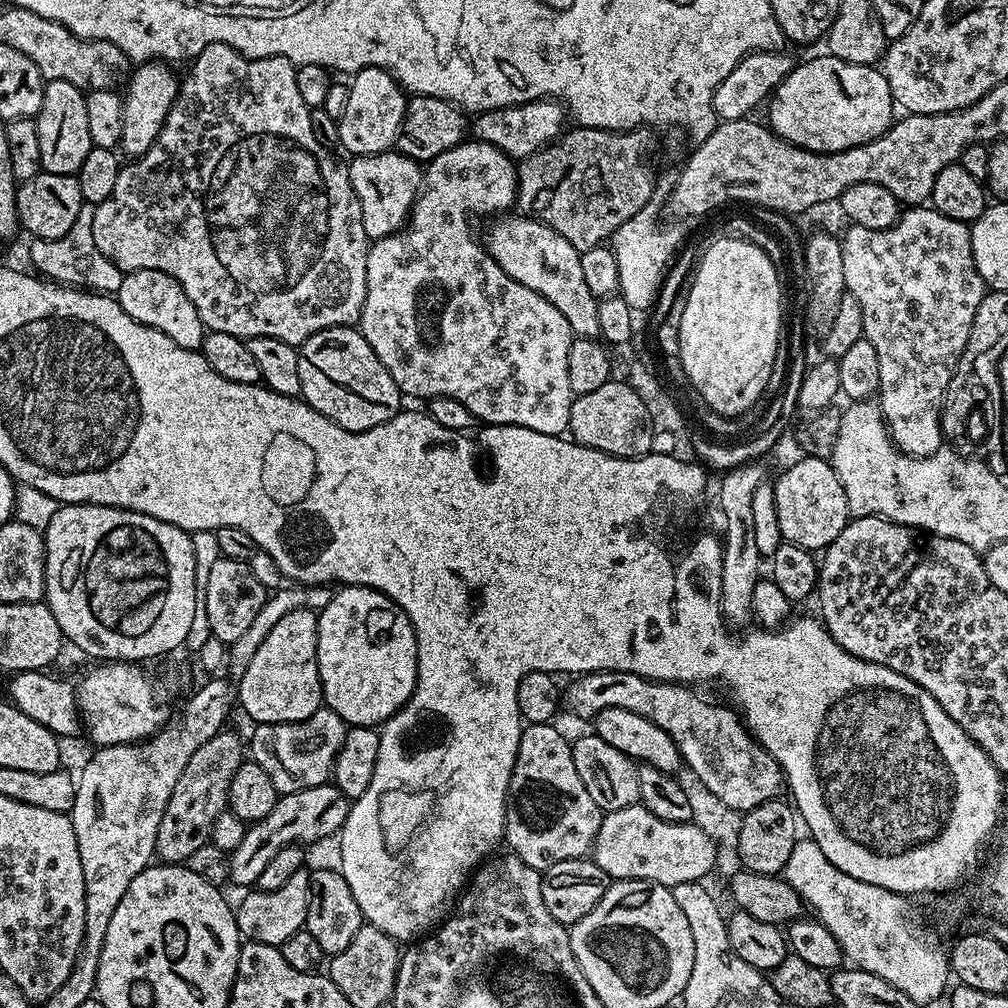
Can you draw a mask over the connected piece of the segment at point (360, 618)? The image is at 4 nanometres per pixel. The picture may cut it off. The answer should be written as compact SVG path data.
M344 586L333 591L329 604L318 612L316 661L324 691L324 704L333 708L345 725L357 728L379 726L400 711L400 707L412 697L412 691L416 689L416 632L412 629L408 615L386 594L373 588Z

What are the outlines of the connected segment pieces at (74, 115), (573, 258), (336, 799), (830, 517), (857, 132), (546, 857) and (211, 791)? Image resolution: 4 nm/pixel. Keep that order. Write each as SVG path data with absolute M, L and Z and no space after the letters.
M49 80L44 85L42 106L35 116L38 130L38 147L42 149L41 169L50 174L76 176L82 162L92 150L92 139L86 119L85 93L70 86L70 82Z
M500 214L491 221L488 233L482 236L482 243L488 253L506 270L514 282L522 282L530 290L542 294L546 302L550 302L558 310L562 310L562 318L570 322L573 337L600 336L598 326L598 298L590 294L586 286L586 277L582 274L580 251L562 234L558 234L541 220L523 214Z
M329 782L307 788L298 793L298 798L277 799L274 810L266 814L266 818L248 824L248 833L238 842L238 846L228 857L228 878L234 885L255 885L258 874L266 870L270 858L278 854L278 850L289 846L309 846L324 840L327 836L335 837L340 827L346 822L350 801Z
M801 455L799 459L772 484L778 526L787 543L809 550L823 550L848 525L850 517L846 490L842 490L842 482L838 482L838 474L829 461L805 455Z
M823 55L816 56L805 64L797 63L792 73L776 87L776 91L772 93L766 104L768 127L786 142L811 152L841 152L847 148L862 146L892 127L894 101L883 71L870 64L842 62L842 58L837 56Z
M528 724L521 731L506 798L504 840L519 860L537 870L563 860L587 857L596 841L602 815L586 786L582 786L582 778L578 778L569 737L564 737L554 725Z
M229 730L217 733L210 738L186 762L174 794L162 814L156 839L156 856L166 864L184 864L198 850L198 846L209 843L212 834L212 823L218 814L228 808L228 791L234 774L238 774L241 764L246 760L246 744Z

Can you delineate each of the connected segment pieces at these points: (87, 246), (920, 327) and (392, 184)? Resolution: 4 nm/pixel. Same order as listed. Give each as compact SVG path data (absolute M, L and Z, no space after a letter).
M85 206L78 214L74 226L62 234L62 238L53 240L31 241L28 248L28 260L33 264L35 271L49 281L65 285L69 288L79 288L101 294L115 294L118 286L122 286L124 273L115 262L106 258L98 246L94 246L94 214L95 207Z
M912 206L901 211L899 218L886 230L870 230L866 226L858 226L854 223L849 223L847 227L848 229L842 232L840 241L842 246L842 271L846 274L844 287L847 295L858 298L858 306L862 306L863 339L868 340L870 346L874 346L874 351L878 354L878 378L880 379L878 403L880 412L884 415L884 423L888 425L888 433L896 447L914 458L929 456L938 451L945 443L944 431L940 428L940 414L944 411L944 395L950 386L950 378L954 374L956 363L960 361L960 355L963 354L966 342L970 338L970 326L974 326L974 314L978 314L978 306L986 291L982 274L978 274L978 266L974 266L971 227L965 221L946 218L946 214L942 214L931 206Z
M389 150L373 156L353 156L347 170L358 198L358 206L362 206L362 226L366 226L369 241L392 236L405 227L416 197L422 191L422 168L417 161Z

